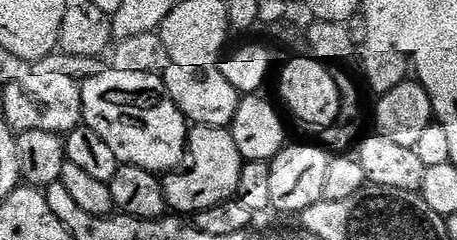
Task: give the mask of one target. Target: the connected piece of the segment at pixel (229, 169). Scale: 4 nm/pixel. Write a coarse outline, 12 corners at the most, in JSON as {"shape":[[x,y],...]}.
{"shape":[[193,127],[192,168],[161,181],[191,215],[231,199],[244,165],[229,129]]}

